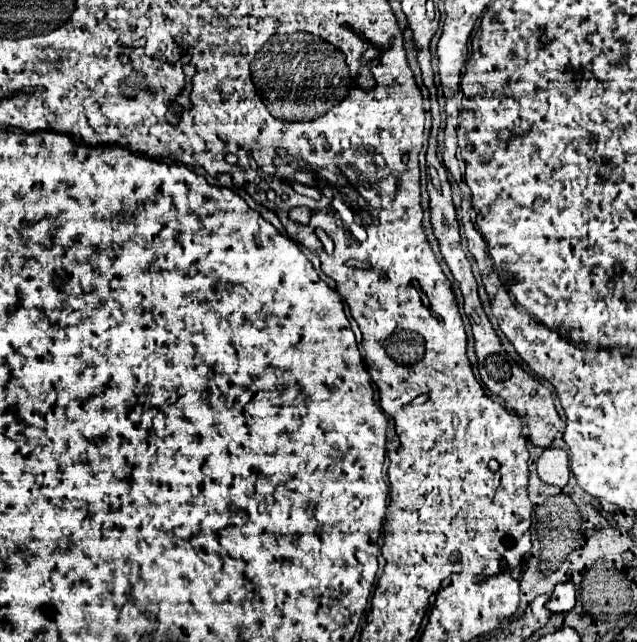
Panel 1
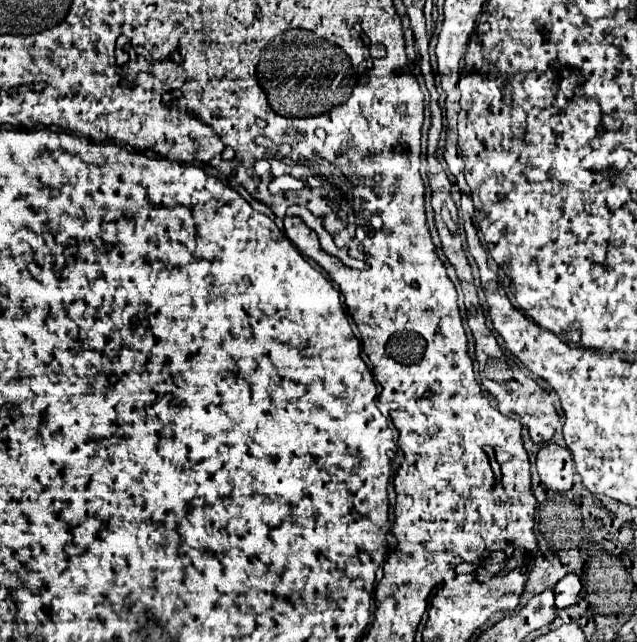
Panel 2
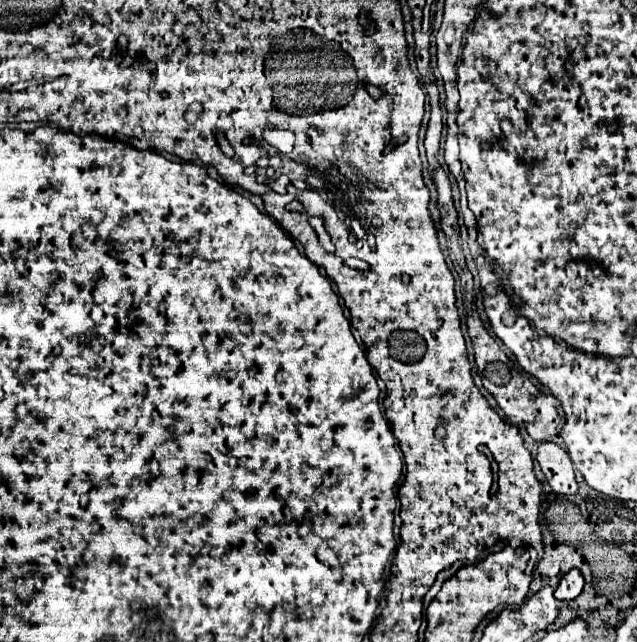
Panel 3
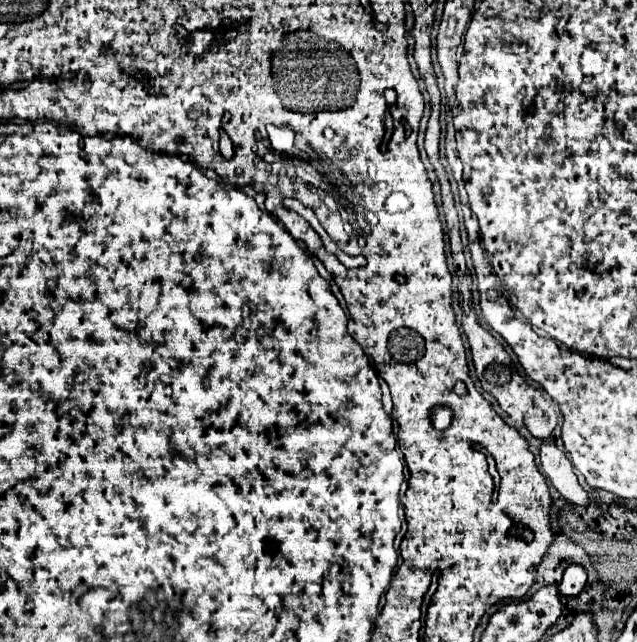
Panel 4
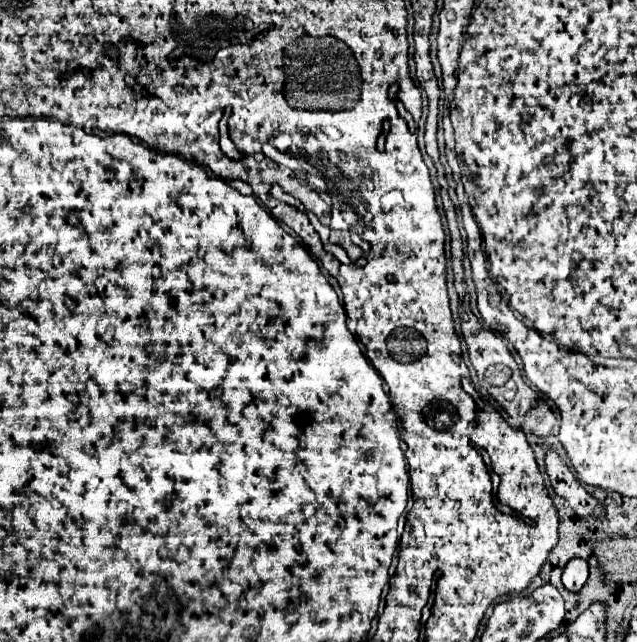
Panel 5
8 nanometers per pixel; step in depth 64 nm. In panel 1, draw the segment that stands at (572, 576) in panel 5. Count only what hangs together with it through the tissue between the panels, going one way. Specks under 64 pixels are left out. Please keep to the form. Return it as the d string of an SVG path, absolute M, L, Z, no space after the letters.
M564 582L564 584L558 584L548 600L548 608L550 612L554 614L562 614L562 612L568 612L574 608L574 602L576 602L576 588L572 582Z

